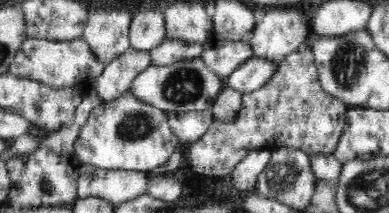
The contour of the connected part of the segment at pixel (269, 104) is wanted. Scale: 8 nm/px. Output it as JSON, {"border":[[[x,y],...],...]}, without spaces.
{"border":[[[309,47],[307,51],[297,50],[288,54],[278,63],[273,77],[263,87],[242,94],[242,106],[231,121],[218,123],[213,119],[199,141],[189,146],[189,163],[193,171],[197,171],[197,173],[222,177],[232,173],[233,168],[251,150],[265,148],[274,152],[277,148],[295,148],[309,155],[311,170],[318,180],[336,183],[341,173],[342,161],[333,155],[333,151],[335,151],[335,145],[337,145],[346,125],[348,108],[343,101],[337,100],[323,91],[318,78],[315,57]]]}

